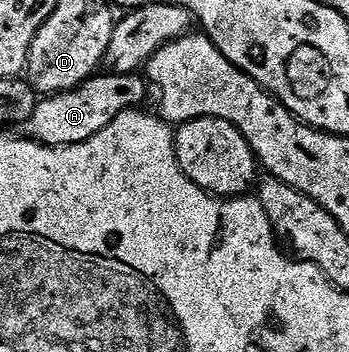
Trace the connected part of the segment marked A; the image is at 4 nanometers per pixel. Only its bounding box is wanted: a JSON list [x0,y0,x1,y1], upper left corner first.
[17,73,149,146]

